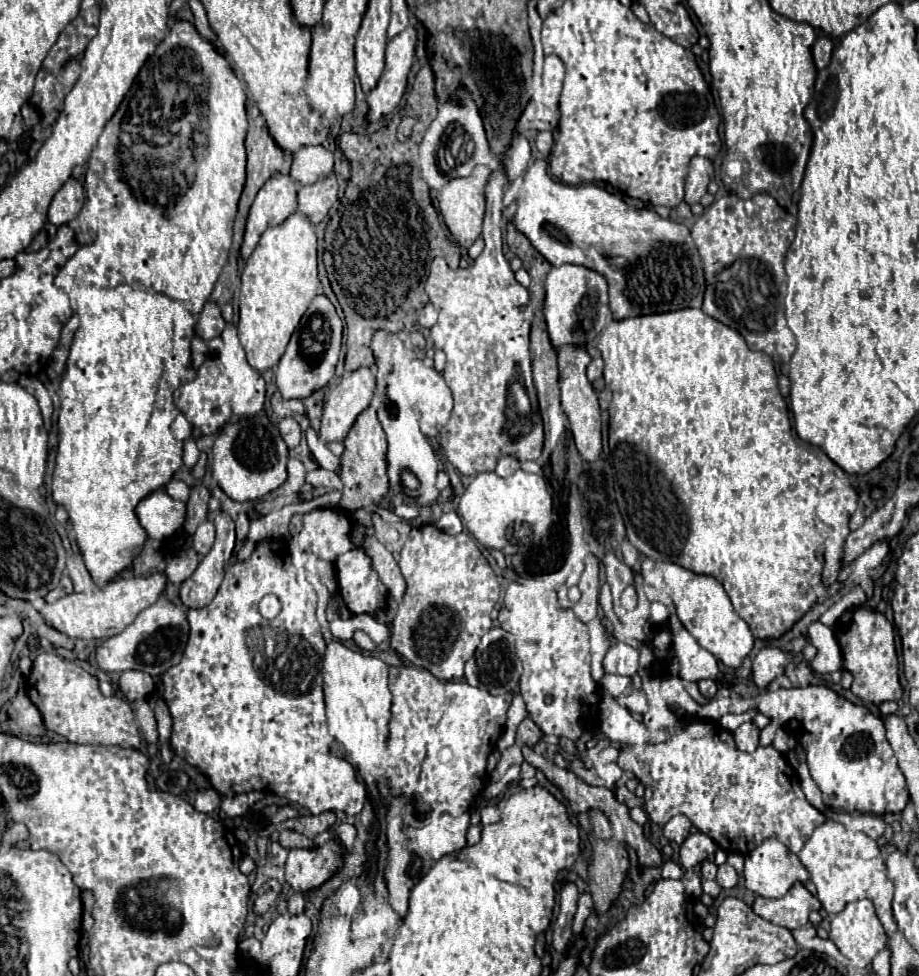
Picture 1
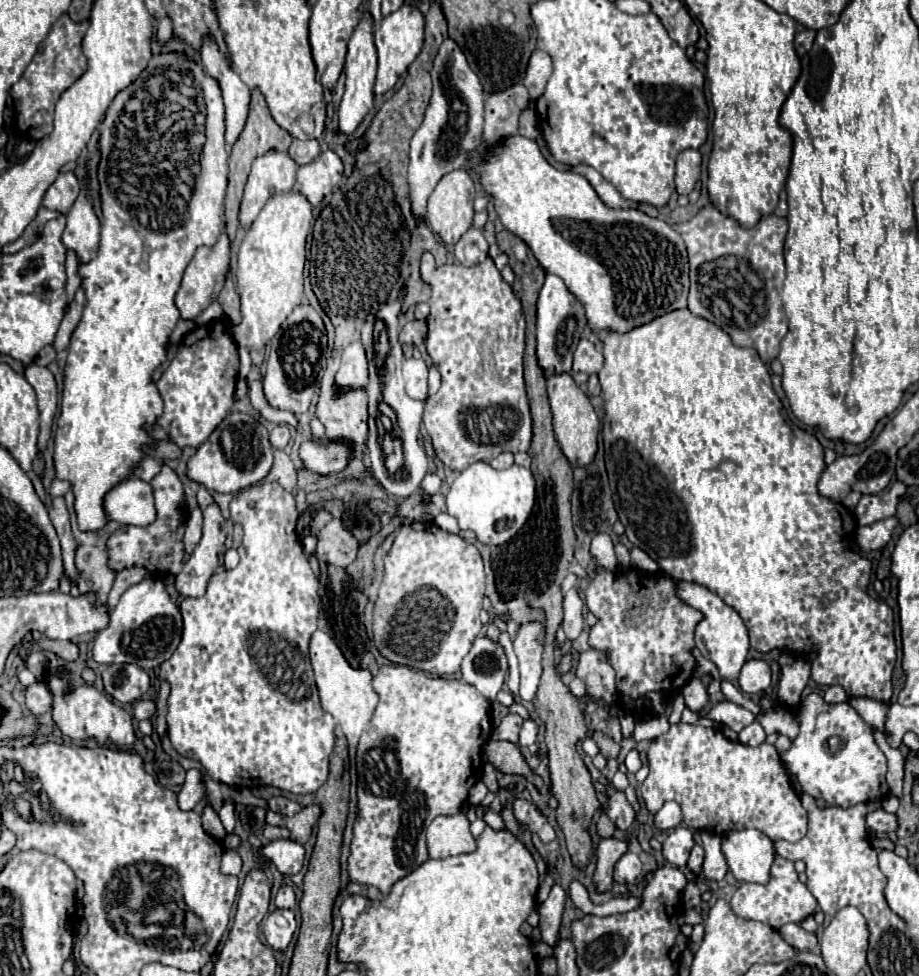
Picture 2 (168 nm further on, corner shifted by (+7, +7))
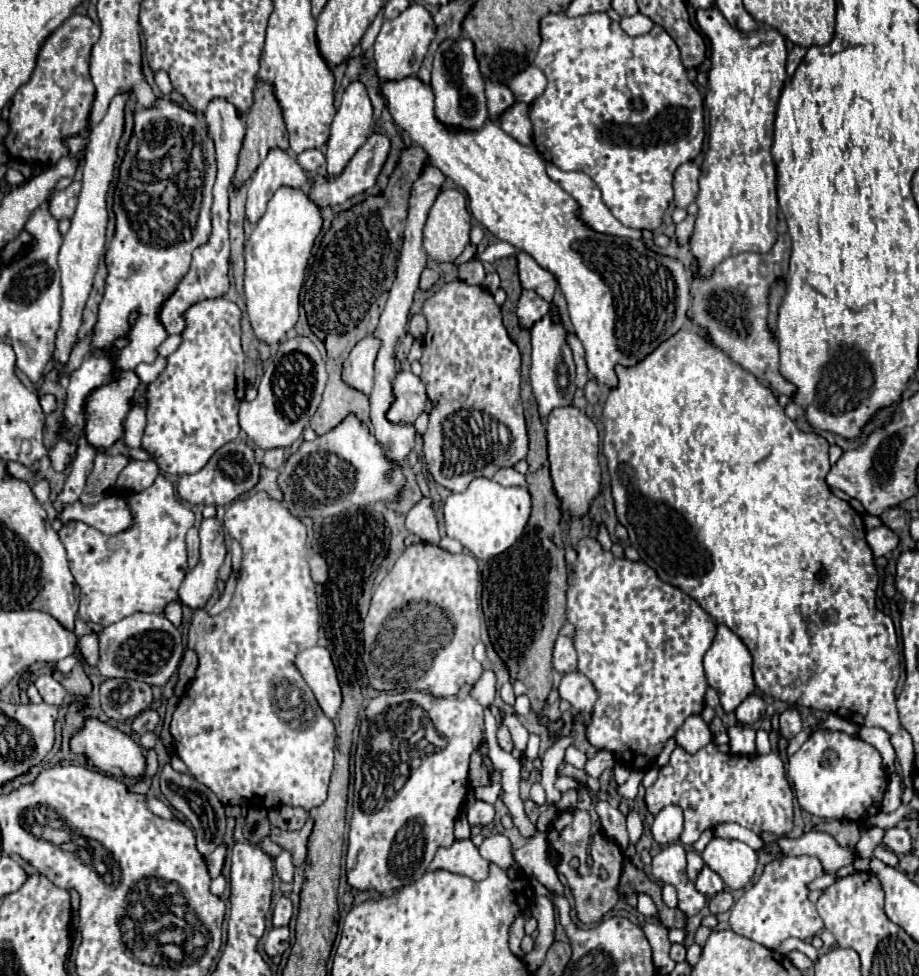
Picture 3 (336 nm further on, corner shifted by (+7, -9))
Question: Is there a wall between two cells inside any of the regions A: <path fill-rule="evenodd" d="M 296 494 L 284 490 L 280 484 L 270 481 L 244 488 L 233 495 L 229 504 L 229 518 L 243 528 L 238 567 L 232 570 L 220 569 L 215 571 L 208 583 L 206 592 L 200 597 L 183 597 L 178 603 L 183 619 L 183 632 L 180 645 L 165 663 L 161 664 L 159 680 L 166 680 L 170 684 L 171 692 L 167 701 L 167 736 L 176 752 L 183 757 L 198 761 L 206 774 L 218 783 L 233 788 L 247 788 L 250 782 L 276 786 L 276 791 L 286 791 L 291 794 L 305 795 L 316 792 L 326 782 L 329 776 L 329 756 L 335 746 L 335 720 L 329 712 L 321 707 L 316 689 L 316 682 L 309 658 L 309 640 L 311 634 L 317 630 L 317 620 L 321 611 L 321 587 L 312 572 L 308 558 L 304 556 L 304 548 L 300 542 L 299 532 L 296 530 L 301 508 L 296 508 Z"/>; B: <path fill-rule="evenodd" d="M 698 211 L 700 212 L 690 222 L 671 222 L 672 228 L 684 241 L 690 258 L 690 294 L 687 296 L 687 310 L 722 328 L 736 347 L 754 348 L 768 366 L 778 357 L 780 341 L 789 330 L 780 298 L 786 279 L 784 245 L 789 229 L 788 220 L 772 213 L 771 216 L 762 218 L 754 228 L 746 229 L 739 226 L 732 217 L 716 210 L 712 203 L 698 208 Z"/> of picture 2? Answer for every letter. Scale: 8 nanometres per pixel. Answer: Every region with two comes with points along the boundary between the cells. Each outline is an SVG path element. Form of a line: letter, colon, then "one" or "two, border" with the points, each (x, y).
A: one
B: one

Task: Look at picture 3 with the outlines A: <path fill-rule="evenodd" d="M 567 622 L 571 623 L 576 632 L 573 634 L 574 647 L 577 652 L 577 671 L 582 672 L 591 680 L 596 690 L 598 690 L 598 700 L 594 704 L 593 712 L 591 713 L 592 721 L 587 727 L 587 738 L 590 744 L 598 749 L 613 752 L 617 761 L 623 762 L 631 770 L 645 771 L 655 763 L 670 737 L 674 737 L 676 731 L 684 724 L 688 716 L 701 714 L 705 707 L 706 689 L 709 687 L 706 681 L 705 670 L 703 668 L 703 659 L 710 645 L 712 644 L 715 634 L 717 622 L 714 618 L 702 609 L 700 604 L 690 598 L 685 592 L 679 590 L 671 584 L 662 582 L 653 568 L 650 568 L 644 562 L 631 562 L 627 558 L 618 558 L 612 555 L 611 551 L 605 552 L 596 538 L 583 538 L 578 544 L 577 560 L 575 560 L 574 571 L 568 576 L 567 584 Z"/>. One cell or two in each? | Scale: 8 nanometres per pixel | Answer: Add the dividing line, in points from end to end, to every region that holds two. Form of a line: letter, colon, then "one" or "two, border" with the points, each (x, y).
A: one

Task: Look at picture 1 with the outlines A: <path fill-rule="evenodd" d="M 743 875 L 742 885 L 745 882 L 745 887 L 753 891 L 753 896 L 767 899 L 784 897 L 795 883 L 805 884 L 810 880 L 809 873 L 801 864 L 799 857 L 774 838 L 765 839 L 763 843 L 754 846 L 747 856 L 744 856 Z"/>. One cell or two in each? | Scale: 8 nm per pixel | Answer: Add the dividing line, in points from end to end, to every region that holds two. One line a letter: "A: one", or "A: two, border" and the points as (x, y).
A: one

